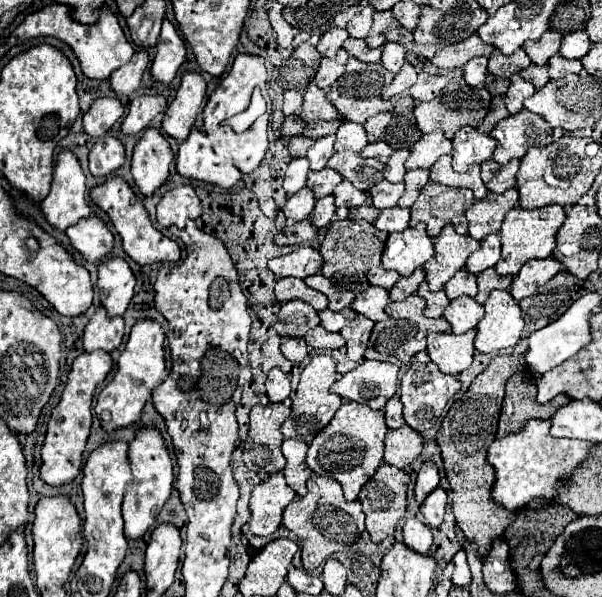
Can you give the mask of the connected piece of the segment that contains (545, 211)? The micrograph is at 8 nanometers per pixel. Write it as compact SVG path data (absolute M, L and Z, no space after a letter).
M547 205L543 209L521 209L513 207L501 225L501 259L497 261L495 269L499 275L517 275L523 263L531 259L545 259L555 249L555 235L565 221L565 211L561 205Z

